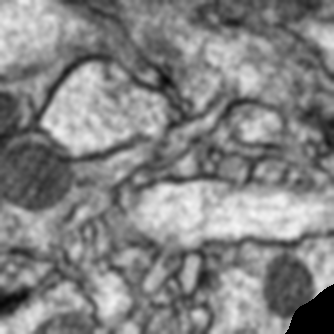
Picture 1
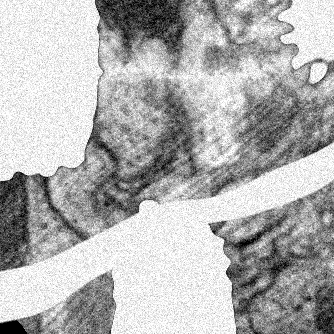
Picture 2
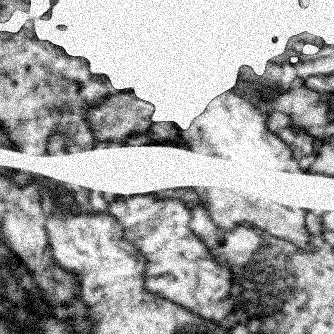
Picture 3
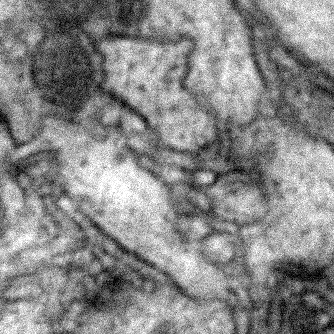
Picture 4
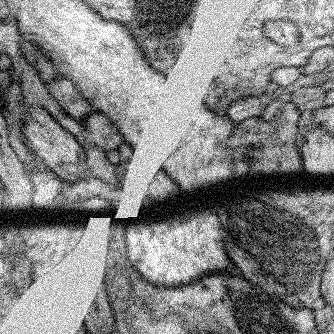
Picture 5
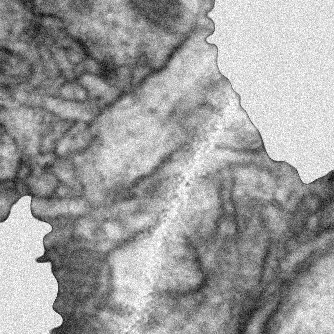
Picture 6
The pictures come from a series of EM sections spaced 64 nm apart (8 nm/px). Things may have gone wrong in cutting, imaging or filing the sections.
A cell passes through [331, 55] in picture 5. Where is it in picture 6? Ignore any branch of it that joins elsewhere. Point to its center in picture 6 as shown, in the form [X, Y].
[52, 25]

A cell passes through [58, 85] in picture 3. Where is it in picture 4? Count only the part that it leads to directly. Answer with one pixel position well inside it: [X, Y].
[309, 191]

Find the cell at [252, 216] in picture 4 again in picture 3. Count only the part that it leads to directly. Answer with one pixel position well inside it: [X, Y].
[126, 114]

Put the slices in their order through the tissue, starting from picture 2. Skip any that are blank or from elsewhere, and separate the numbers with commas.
2, 3, 4, 6, 1, 5

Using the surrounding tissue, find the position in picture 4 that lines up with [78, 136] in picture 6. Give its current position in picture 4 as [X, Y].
[82, 211]

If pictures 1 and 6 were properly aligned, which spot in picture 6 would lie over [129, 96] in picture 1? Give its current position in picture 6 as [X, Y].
[197, 232]

